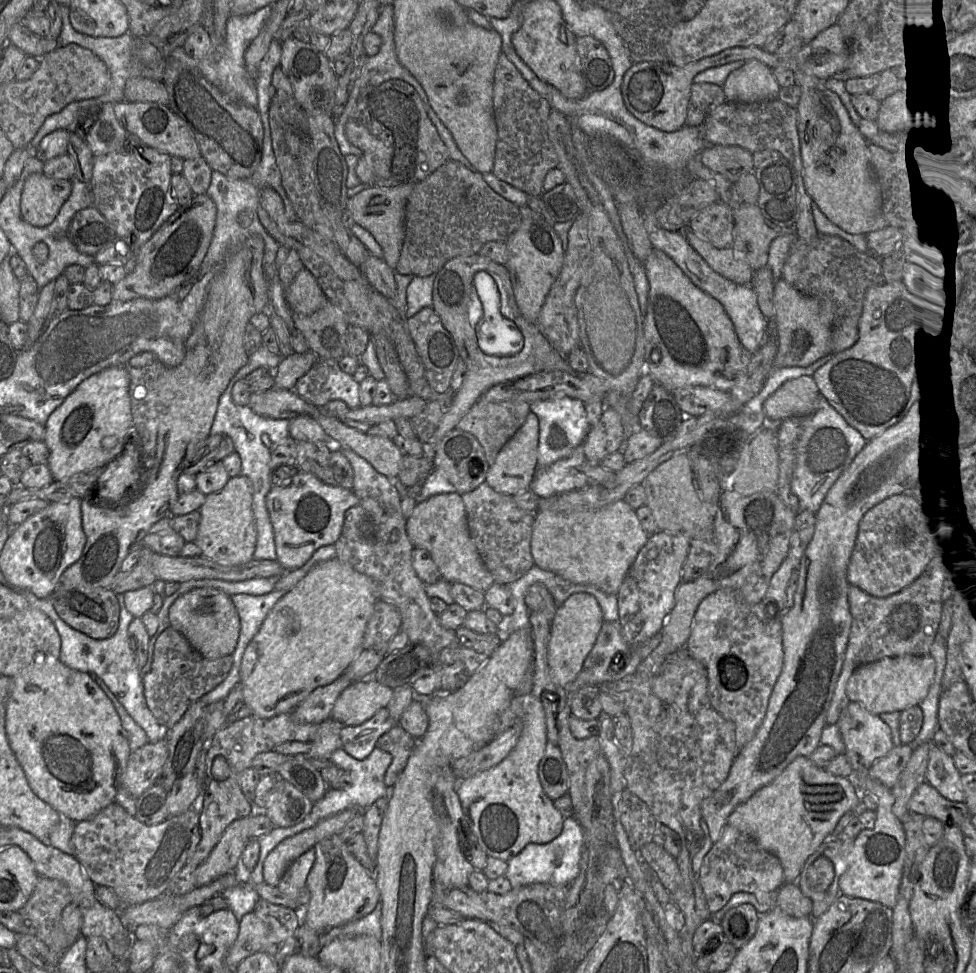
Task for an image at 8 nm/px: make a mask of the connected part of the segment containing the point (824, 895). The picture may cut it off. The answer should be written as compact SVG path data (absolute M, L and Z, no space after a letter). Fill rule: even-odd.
M820 857L810 866L803 865L797 885L801 892L812 901L810 917L824 914L840 895L839 878L832 884L835 871L830 859Z

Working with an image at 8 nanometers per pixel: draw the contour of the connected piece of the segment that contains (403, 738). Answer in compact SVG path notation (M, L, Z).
M395 723L378 739L376 746L392 756L392 761L384 775L384 783L387 787L392 788L396 783L417 742L418 740L406 732L399 723Z

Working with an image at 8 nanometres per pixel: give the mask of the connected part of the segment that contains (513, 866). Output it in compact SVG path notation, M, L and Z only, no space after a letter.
M573 816L565 817L562 832L553 841L546 844L530 843L508 860L505 877L510 881L512 888L534 883L568 886L579 875L583 843L584 833L577 819Z

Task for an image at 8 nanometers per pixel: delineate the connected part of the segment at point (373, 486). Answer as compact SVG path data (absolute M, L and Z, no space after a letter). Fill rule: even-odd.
M340 447L354 470L353 492L359 503L345 512L342 532L335 543L336 557L357 572L367 575L377 585L379 600L395 606L402 618L401 628L411 643L421 644L430 651L430 667L441 676L440 692L454 692L462 687L489 656L463 646L456 631L444 628L439 622L425 590L425 583L418 577L412 565L415 546L406 532L406 518L401 509L401 496L394 480L379 473L364 458L349 448ZM450 648L454 663L442 664L440 652Z

